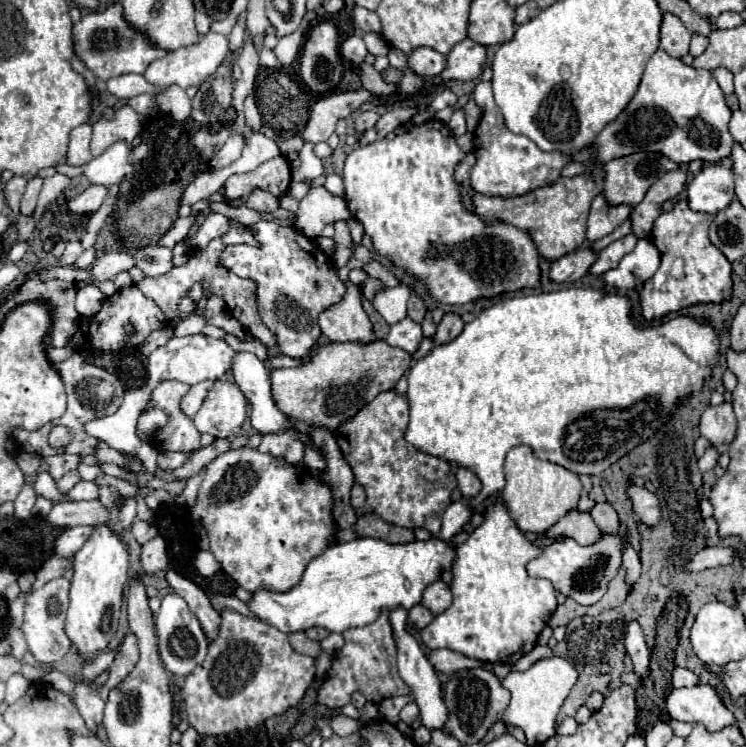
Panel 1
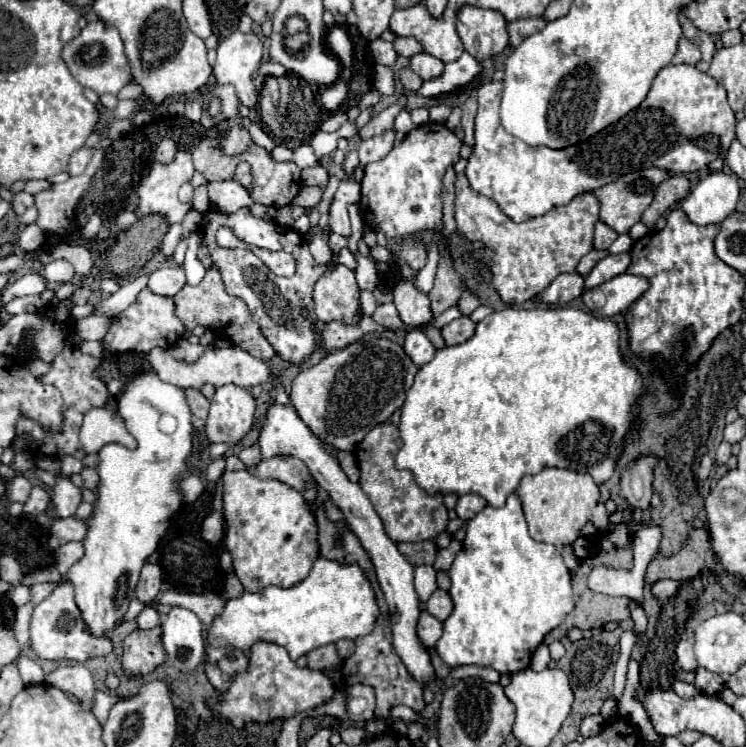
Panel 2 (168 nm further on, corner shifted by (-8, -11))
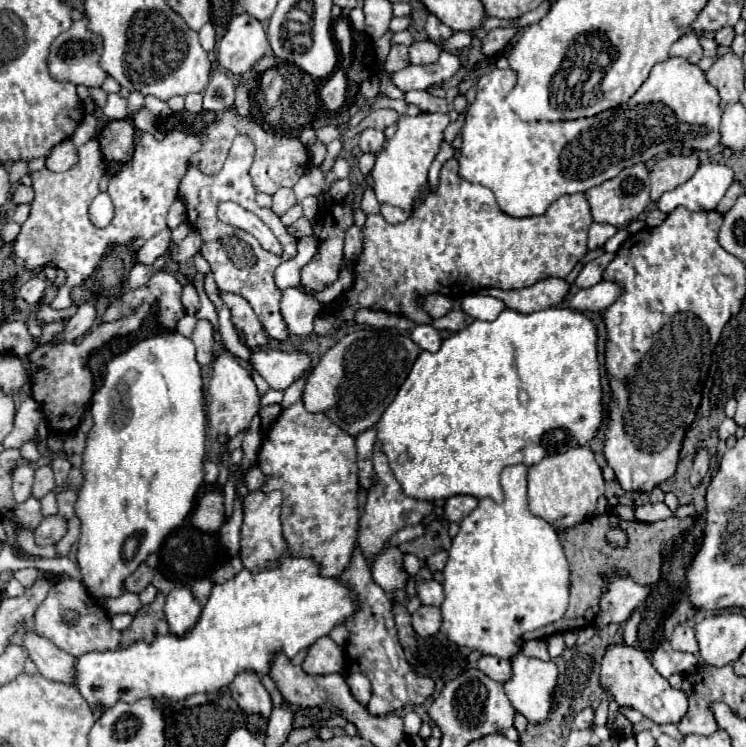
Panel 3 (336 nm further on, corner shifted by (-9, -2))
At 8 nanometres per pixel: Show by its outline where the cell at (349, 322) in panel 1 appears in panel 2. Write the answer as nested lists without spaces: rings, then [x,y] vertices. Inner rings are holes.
[[[333,263],[327,275],[321,275],[313,287],[313,305],[319,321],[345,321],[359,323],[359,287],[355,273],[341,265]]]

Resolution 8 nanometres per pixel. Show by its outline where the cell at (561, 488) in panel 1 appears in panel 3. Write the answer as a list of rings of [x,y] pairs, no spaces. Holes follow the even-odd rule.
[[[590,448],[552,454],[528,468],[528,508],[556,530],[566,530],[592,518],[596,500],[604,494],[604,478]]]

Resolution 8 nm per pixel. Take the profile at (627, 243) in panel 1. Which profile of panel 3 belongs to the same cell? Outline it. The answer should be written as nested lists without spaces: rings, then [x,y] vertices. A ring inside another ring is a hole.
[[[604,252],[600,258],[596,258],[596,260],[590,260],[584,268],[582,268],[582,272],[578,274],[578,278],[576,278],[576,286],[578,288],[588,288],[588,286],[594,286],[596,282],[600,282],[602,280],[602,274],[604,274],[604,268],[610,264],[614,260],[614,254],[608,254],[608,252]]]

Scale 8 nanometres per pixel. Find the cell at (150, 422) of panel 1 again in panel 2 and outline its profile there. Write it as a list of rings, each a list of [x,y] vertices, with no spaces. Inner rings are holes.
[[[155,371],[139,373],[123,387],[117,399],[117,415],[135,437],[137,447],[127,449],[119,443],[109,443],[97,453],[97,503],[87,521],[85,555],[65,575],[75,587],[77,607],[93,635],[101,635],[121,623],[143,563],[155,553],[159,539],[183,503],[179,481],[195,447],[185,389],[163,383]]]

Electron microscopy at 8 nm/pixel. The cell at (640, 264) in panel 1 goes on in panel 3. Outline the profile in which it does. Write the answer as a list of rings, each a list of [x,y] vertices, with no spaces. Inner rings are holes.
[[[602,280],[592,288],[584,288],[578,290],[568,306],[572,306],[574,310],[584,310],[584,312],[604,312],[608,306],[612,306],[618,296],[622,294],[622,286],[618,282],[610,282],[610,280]]]

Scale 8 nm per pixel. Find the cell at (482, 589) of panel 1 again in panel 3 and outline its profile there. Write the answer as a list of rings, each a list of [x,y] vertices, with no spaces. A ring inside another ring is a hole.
[[[508,466],[502,472],[504,502],[496,504],[490,498],[482,498],[478,508],[460,522],[460,532],[452,540],[450,556],[444,566],[444,602],[440,632],[456,646],[478,650],[480,654],[492,654],[510,660],[520,652],[518,642],[522,634],[534,632],[540,626],[558,622],[570,598],[570,568],[564,556],[560,538],[548,522],[536,518],[528,510],[526,502],[526,466]]]

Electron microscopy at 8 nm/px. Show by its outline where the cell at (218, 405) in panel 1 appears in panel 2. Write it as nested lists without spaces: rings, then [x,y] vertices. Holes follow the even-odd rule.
[[[233,383],[217,387],[205,423],[207,439],[211,443],[237,445],[249,433],[253,419],[255,399],[247,389]]]

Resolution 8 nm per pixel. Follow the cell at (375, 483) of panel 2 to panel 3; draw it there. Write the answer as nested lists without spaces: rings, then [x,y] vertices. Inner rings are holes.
[[[376,440],[374,444],[374,478],[376,482],[368,488],[368,500],[366,500],[366,508],[364,514],[360,518],[360,534],[358,534],[358,544],[364,550],[366,558],[372,558],[376,552],[382,550],[382,546],[402,528],[406,526],[416,526],[420,524],[428,514],[432,514],[434,504],[426,502],[426,500],[416,500],[404,494],[400,482],[394,478],[390,466],[388,466],[388,458],[382,452],[382,442]]]

